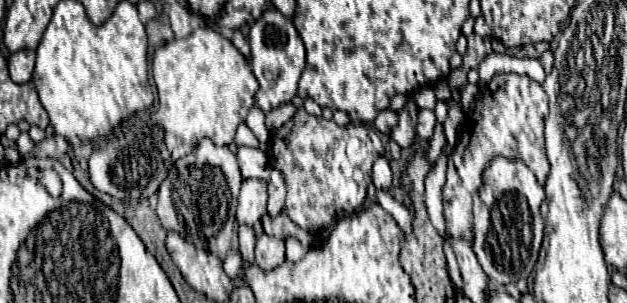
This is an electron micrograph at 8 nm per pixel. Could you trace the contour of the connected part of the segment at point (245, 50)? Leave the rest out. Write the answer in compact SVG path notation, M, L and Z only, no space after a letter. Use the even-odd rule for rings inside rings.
M237 29L237 31L233 31L233 37L231 37L231 41L233 41L233 45L249 59L249 55L251 55L251 51L249 51L249 43L247 43L247 39L245 39L245 35Z

